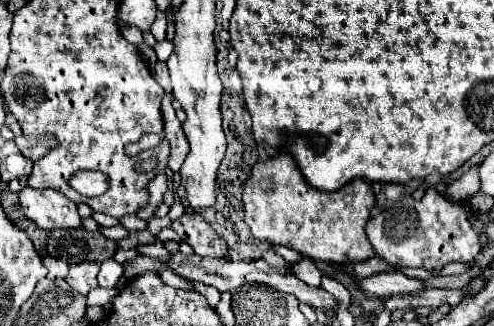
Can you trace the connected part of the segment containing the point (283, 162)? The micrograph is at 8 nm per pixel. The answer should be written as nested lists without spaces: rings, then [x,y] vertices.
[[[279,155],[269,159],[267,163],[257,163],[251,171],[251,177],[243,189],[243,209],[245,209],[245,223],[251,227],[251,233],[259,241],[269,241],[277,245],[285,245],[295,249],[301,255],[307,255],[315,261],[329,261],[329,263],[347,263],[347,261],[367,261],[375,257],[375,251],[365,235],[365,225],[371,217],[369,207],[375,205],[375,193],[363,179],[353,179],[345,187],[337,191],[319,191],[307,185],[299,167],[295,165],[291,155]]]

